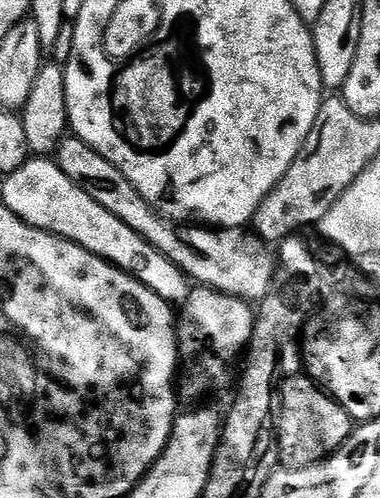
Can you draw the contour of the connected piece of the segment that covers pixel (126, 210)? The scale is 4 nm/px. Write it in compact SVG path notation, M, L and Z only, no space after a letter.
M70 133L58 140L56 146L56 162L58 167L92 197L108 209L108 213L120 217L128 229L140 233L148 245L152 245L172 265L176 265L195 284L208 287L211 291L219 291L233 299L244 299L247 301L261 301L270 294L276 274L276 255L271 244L267 243L257 233L250 229L240 227L224 227L215 229L205 225L179 225L164 216L159 215L144 197L96 149L92 149L83 139Z

